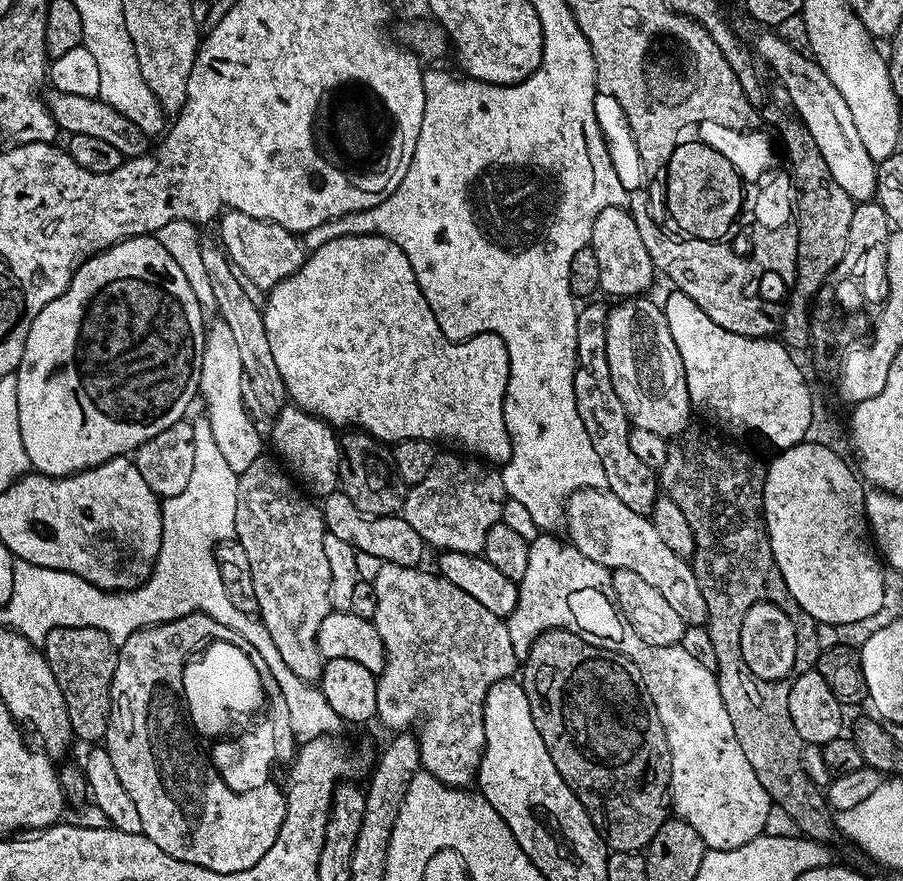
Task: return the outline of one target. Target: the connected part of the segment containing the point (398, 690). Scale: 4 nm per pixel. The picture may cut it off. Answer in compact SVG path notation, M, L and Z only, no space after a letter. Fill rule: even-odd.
M381 563L378 570L378 578L374 581L376 593L378 594L378 610L374 610L373 626L378 630L378 636L382 638L382 646L386 653L386 662L384 668L378 673L376 685L378 686L378 706L376 707L376 716L388 728L392 730L408 730L415 720L421 720L418 739L420 742L420 763L423 771L434 774L442 783L450 785L452 788L469 787L476 778L476 771L480 769L480 759L484 753L484 743L486 742L486 726L484 725L484 707L486 706L486 694L490 686L498 682L509 679L512 672L517 671L518 657L514 654L514 645L510 643L510 630L507 623L501 617L490 614L482 602L470 598L466 590L458 590L452 585L445 576L437 574L435 571L423 572L423 567L408 568L405 564Z

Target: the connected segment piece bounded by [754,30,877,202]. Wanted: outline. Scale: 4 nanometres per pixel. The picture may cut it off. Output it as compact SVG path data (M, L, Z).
M764 30L760 37L756 40L756 48L754 44L754 52L761 61L765 60L770 67L776 71L778 79L784 83L784 88L788 91L788 100L791 111L803 122L806 130L810 130L810 138L814 138L818 150L822 153L822 158L826 158L826 166L830 166L830 174L834 174L834 182L838 182L838 186L842 186L842 190L846 190L846 194L850 194L853 202L868 202L876 195L876 165L877 161L870 158L870 154L866 154L866 142L862 142L861 136L858 134L858 126L854 126L854 117L850 115L850 106L846 106L846 98L842 98L842 94L838 94L838 86L834 86L834 82L830 82L830 78L826 78L826 70L822 70L822 66L818 66L811 55L799 52L792 44L787 44L780 36L775 36L775 31Z

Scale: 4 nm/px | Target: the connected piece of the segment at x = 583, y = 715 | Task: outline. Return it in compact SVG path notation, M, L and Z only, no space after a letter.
M551 628L541 634L530 646L527 657L522 664L522 672L523 668L522 683L526 690L526 698L530 702L530 714L534 714L534 726L538 726L538 734L542 734L542 742L546 742L546 750L550 754L558 774L562 774L566 786L570 786L570 790L574 790L574 794L578 798L578 802L582 802L586 814L590 814L590 822L594 822L598 834L612 852L643 853L647 849L648 843L654 838L654 834L658 834L658 826L662 826L662 822L666 822L670 818L672 759L664 727L658 718L658 710L654 710L654 702L646 690L646 682L642 682L642 674L638 670L638 666L634 666L634 662L629 656L623 656L621 652L611 652L586 642L577 631Z

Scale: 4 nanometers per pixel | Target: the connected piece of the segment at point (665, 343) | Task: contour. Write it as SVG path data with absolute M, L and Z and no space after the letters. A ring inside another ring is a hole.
M624 298L619 302L611 305L608 314L608 326L606 328L606 362L610 362L610 382L614 382L614 394L618 394L618 398L622 398L622 406L626 406L626 414L628 415L629 421L635 427L641 428L642 430L650 430L653 434L665 438L675 438L684 431L685 428L689 427L690 421L688 420L694 415L694 409L692 406L692 399L690 398L690 390L686 386L686 370L682 366L682 354L678 354L678 346L674 346L674 338L670 338L670 326L666 322L664 317L664 309L659 303L656 304L649 298Z

